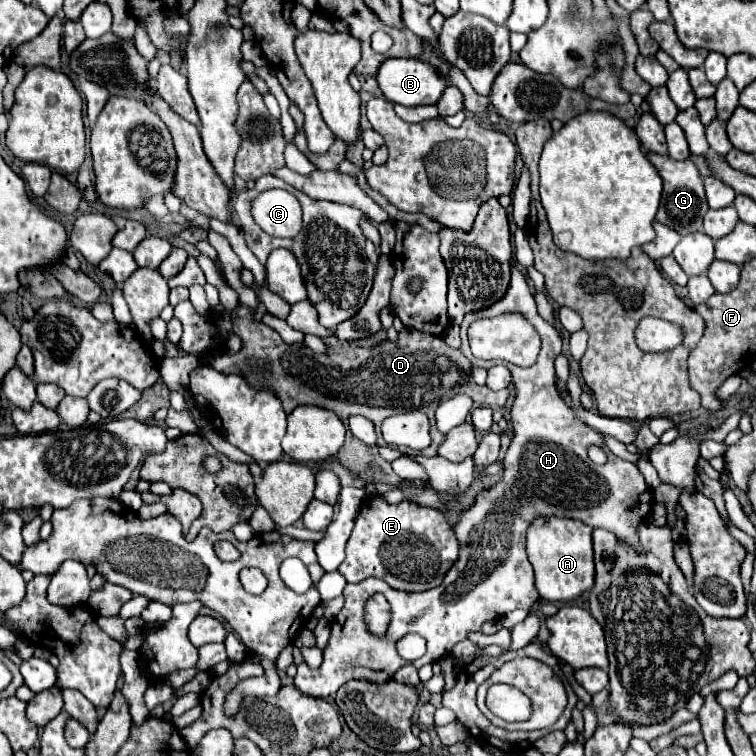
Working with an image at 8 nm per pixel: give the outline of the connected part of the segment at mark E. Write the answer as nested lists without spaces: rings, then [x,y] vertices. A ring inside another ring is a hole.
[[[367,495],[345,545],[345,561],[339,565],[339,573],[347,583],[377,577],[399,591],[423,592],[441,585],[457,559],[459,541],[441,511],[409,501],[389,505],[381,495]]]

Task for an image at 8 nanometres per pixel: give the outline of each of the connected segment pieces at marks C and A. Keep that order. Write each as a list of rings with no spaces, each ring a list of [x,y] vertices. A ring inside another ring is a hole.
[[[281,189],[259,193],[251,201],[251,215],[271,237],[295,237],[301,231],[301,205]]]
[[[535,517],[525,535],[525,549],[529,563],[535,569],[535,587],[539,595],[551,603],[575,601],[593,587],[593,547],[591,527],[577,519],[565,517]]]

